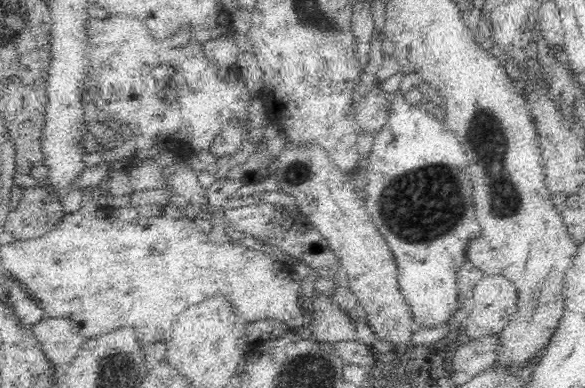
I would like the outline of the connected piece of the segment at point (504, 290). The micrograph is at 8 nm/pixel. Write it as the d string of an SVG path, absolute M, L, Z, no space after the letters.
M504 273L484 275L471 290L472 309L463 322L463 340L499 334L516 312L516 286Z

